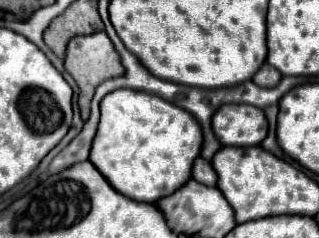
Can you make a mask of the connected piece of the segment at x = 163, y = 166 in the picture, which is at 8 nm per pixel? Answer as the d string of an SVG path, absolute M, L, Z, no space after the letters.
M113 90L101 102L101 122L97 136L93 140L89 160L109 178L115 190L121 190L127 198L139 202L157 202L159 198L171 196L177 192L189 178L195 158L201 154L203 132L199 122L187 110L163 100L161 96L153 96L139 90Z

